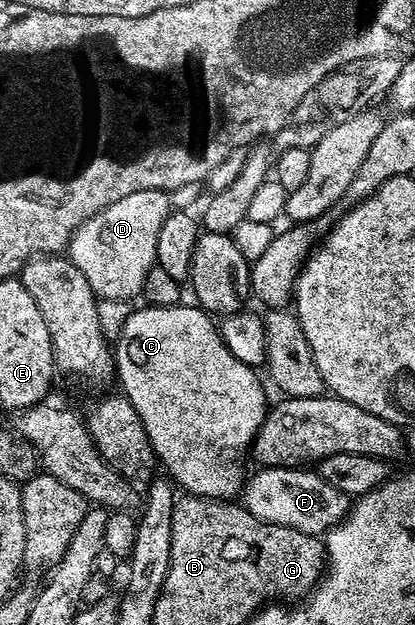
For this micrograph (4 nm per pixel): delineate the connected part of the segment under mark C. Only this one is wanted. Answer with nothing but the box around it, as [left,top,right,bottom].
[113,305,269,501]

